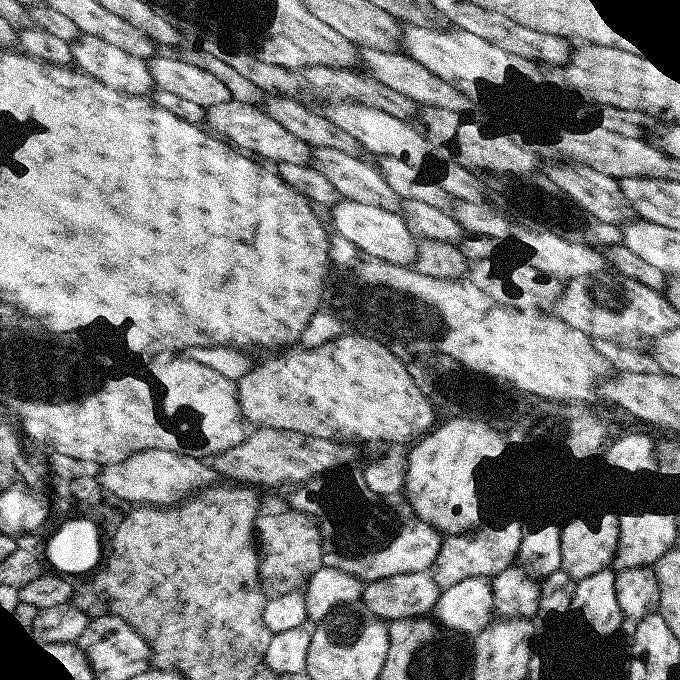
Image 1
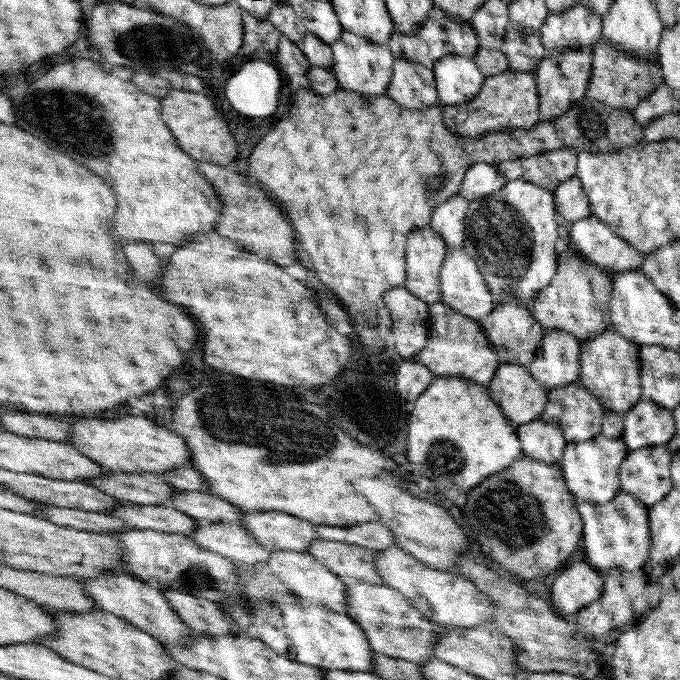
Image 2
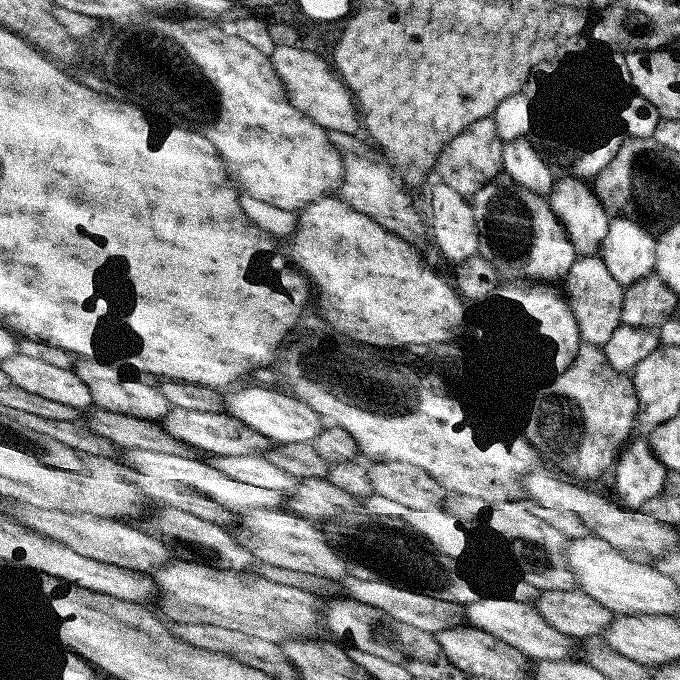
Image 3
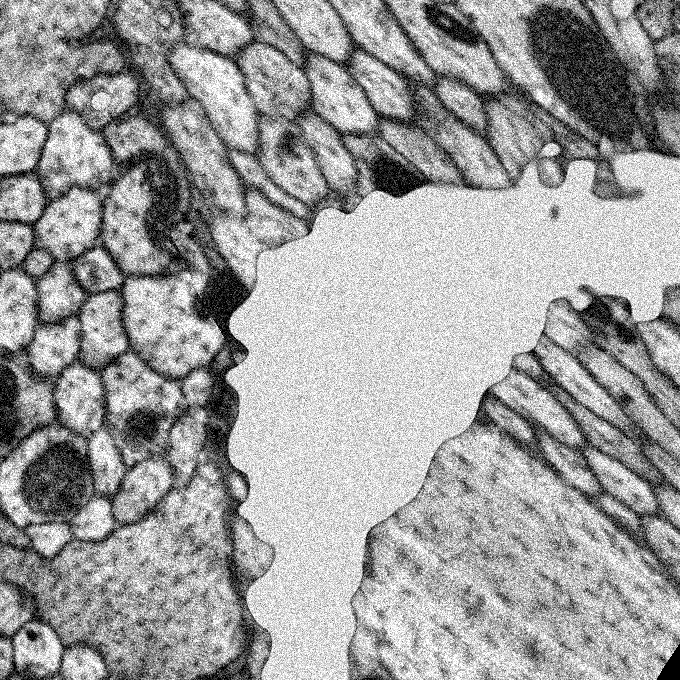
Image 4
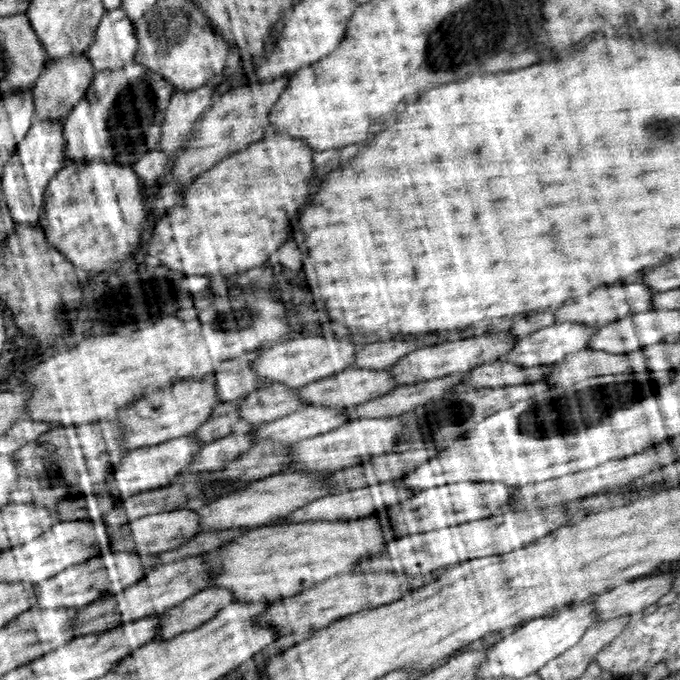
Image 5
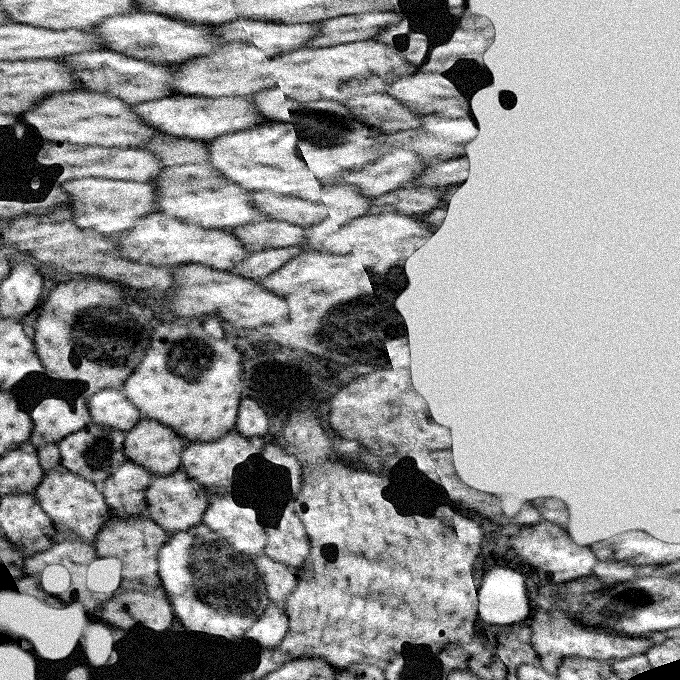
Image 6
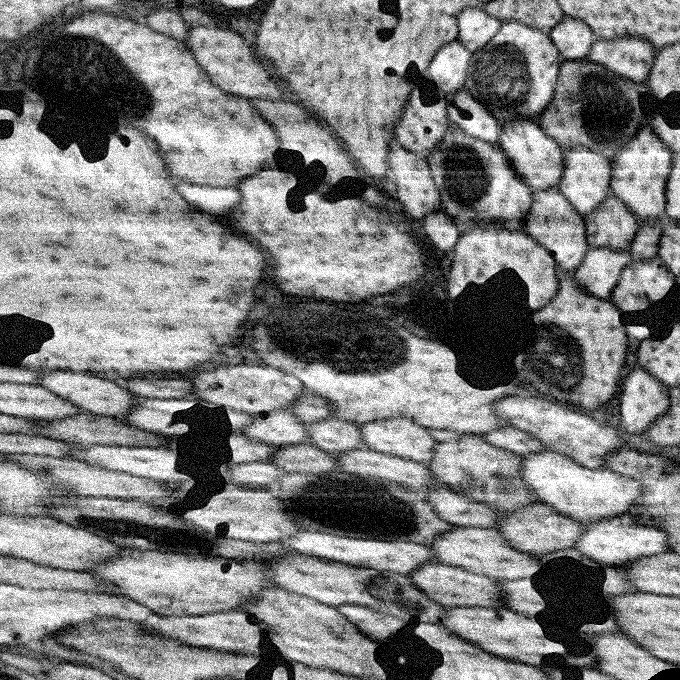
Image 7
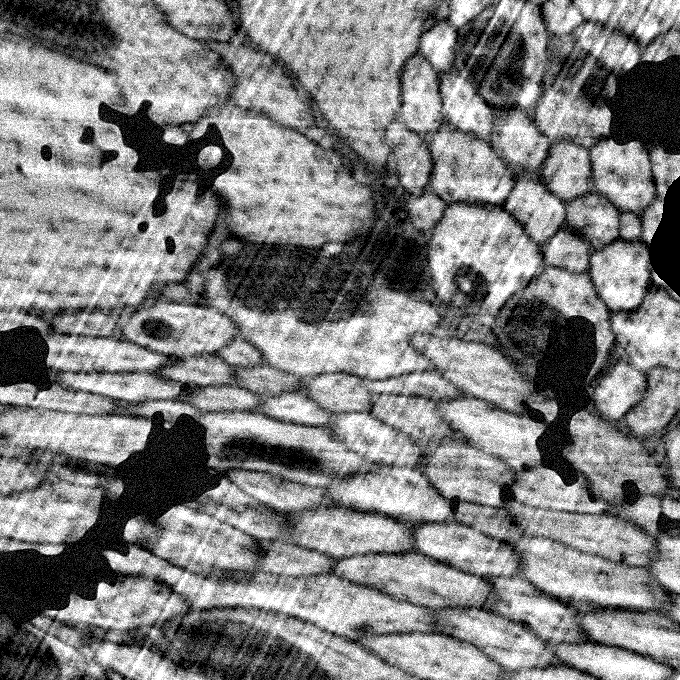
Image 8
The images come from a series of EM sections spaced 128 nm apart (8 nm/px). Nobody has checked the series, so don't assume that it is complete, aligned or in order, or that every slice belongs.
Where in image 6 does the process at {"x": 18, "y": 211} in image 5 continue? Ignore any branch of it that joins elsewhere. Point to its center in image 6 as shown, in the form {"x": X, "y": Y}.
{"x": 153, "y": 445}

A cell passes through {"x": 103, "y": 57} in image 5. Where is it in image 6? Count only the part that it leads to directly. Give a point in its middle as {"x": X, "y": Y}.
{"x": 237, "y": 521}

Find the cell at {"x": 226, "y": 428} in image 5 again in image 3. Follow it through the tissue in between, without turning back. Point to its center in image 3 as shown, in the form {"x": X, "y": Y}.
{"x": 352, "y": 477}

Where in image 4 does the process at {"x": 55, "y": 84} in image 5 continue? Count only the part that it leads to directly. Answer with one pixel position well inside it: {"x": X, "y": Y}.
{"x": 79, "y": 400}

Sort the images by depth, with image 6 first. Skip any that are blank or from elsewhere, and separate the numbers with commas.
6, 2, 8, 4, 7, 3, 1, 5

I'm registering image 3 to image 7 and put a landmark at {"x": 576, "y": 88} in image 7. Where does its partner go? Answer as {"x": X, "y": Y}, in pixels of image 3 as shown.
{"x": 630, "y": 174}

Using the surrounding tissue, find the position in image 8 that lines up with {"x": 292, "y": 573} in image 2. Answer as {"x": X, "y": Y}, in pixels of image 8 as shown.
{"x": 331, "y": 430}

